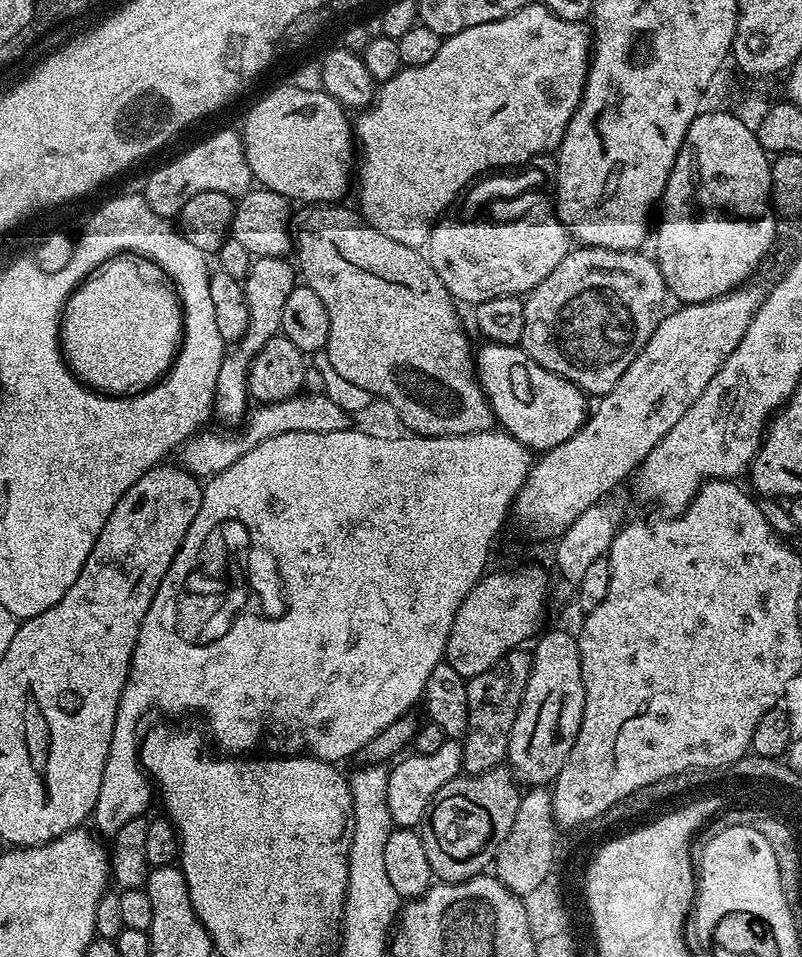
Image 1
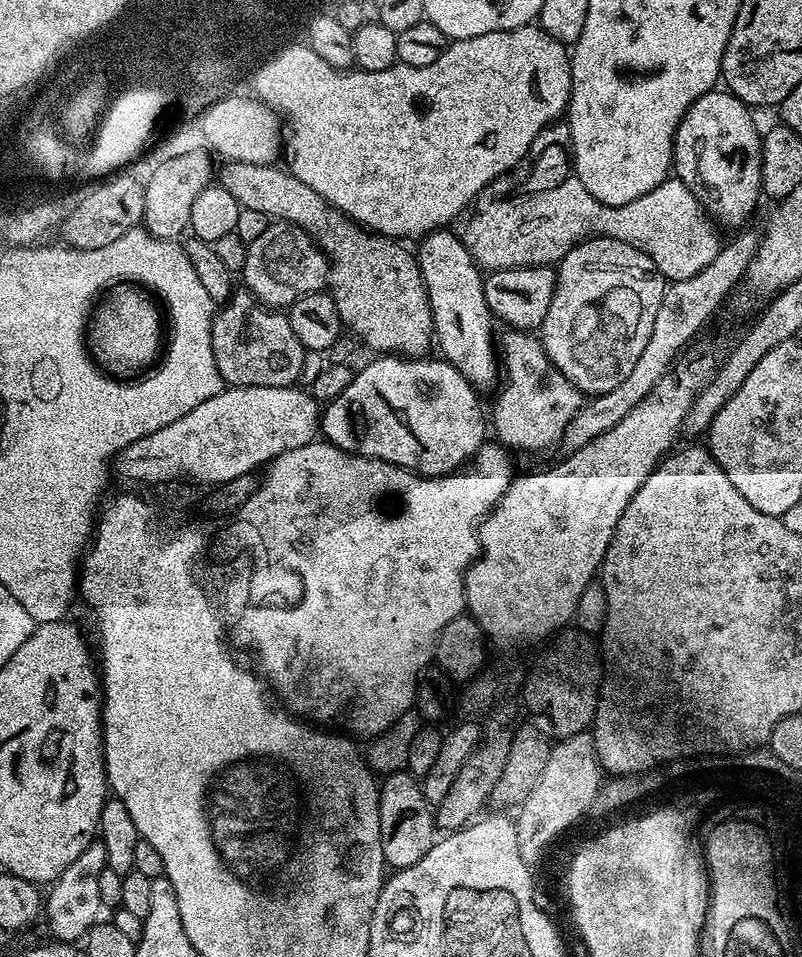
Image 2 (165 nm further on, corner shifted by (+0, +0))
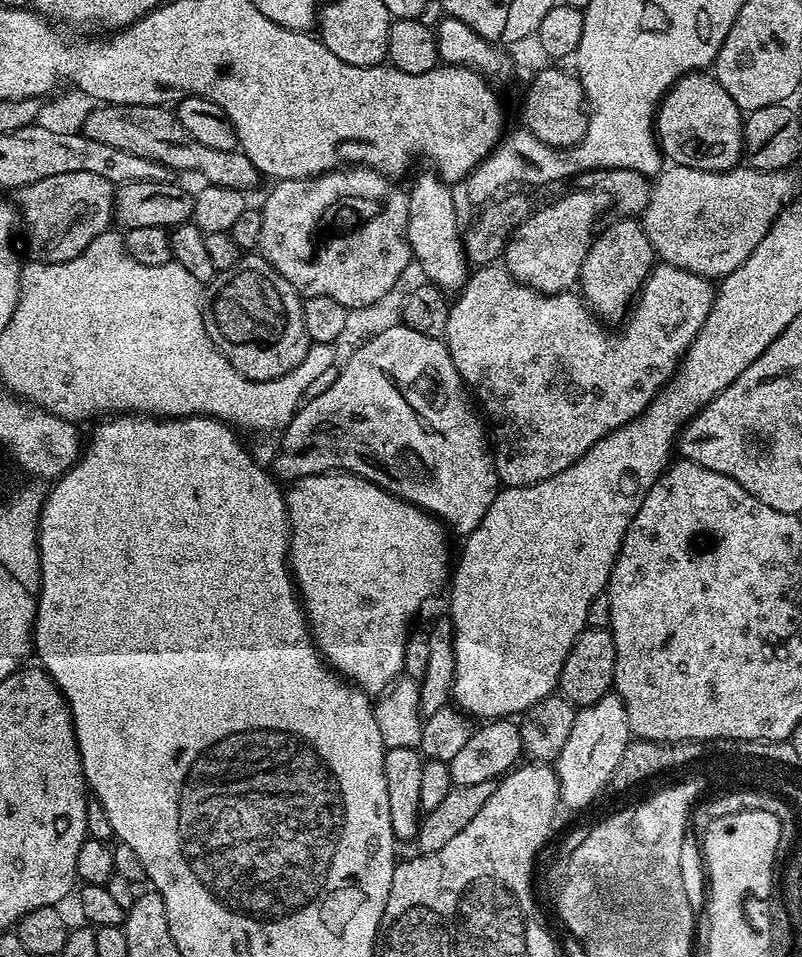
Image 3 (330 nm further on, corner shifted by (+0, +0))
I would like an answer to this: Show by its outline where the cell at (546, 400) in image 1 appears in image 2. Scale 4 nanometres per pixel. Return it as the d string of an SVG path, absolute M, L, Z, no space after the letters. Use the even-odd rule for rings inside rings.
M452 230L429 232L419 241L418 263L432 311L434 344L437 349L440 347L439 355L448 363L453 364L472 383L473 388L483 390L483 388L490 387L491 389L498 380L498 352L494 347L494 332L492 336L494 317L488 311L484 297L484 276L480 265L466 250L463 239L457 233L455 236L454 233L448 231Z

